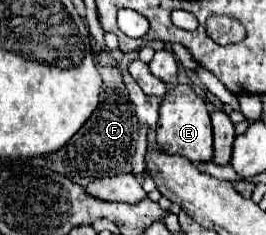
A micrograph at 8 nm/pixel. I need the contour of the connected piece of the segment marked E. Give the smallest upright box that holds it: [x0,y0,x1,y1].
[157,85,213,163]

